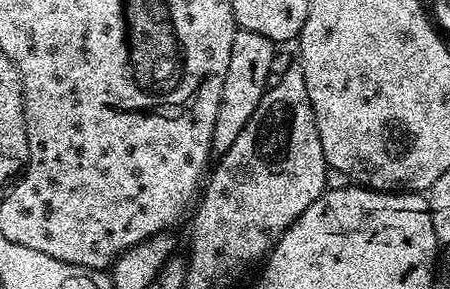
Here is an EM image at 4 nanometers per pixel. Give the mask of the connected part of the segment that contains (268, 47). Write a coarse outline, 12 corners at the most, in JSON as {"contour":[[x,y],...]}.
{"contour":[[238,28],[211,136],[220,156],[259,108],[275,43]]}

